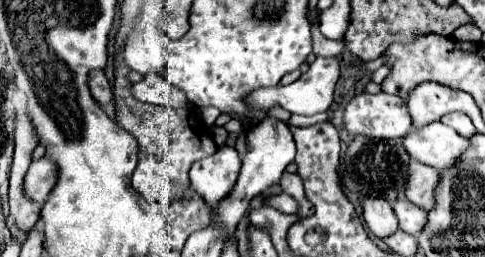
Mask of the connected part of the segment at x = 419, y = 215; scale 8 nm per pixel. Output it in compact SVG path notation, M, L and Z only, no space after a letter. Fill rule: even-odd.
M396 198L394 200L394 214L400 222L400 228L408 234L420 234L420 230L424 228L426 224L426 212L420 210L418 206L410 204L408 200L404 198Z

